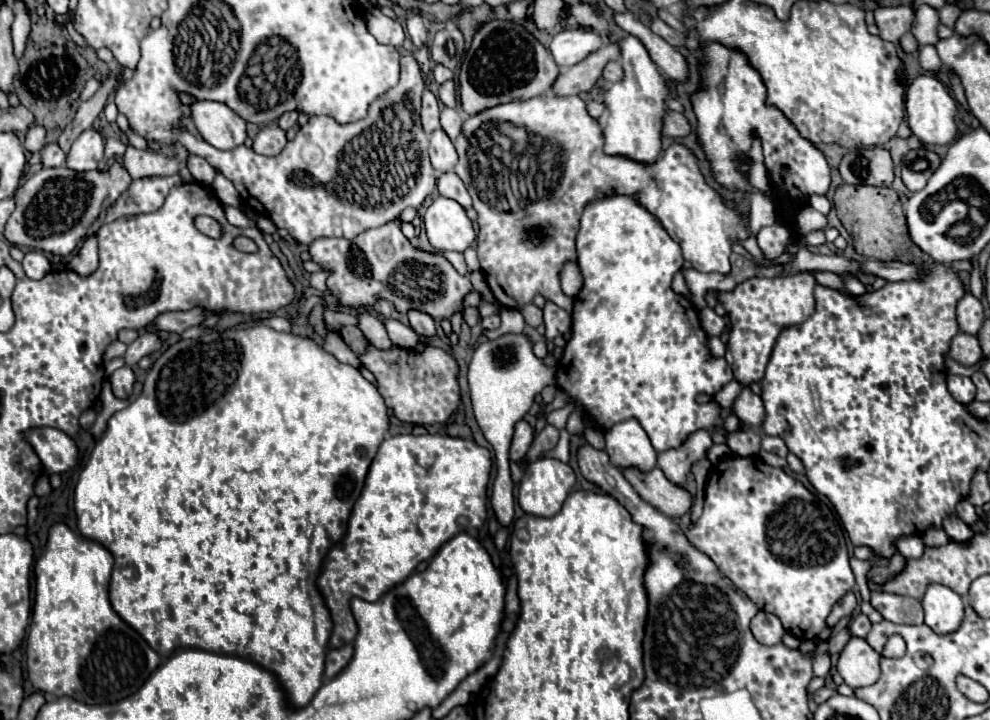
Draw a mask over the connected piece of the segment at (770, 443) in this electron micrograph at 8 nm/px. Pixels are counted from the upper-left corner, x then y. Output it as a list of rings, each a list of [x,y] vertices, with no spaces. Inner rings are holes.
[[[763,436],[763,450],[767,450],[767,452],[773,452],[773,454],[777,454],[777,456],[787,456],[787,446],[785,446],[785,442],[781,440],[781,438],[777,438],[777,436]]]

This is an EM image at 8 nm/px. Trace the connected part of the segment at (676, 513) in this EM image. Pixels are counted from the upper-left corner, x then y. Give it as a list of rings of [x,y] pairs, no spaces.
[[[627,468],[621,472],[629,480],[629,484],[635,488],[635,492],[645,502],[655,506],[659,512],[673,516],[673,518],[681,518],[683,514],[691,510],[693,496],[685,488],[671,484],[659,468],[647,474],[637,472],[635,468]]]

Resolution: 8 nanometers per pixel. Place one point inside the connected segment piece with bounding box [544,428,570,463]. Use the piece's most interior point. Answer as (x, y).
(561, 451)

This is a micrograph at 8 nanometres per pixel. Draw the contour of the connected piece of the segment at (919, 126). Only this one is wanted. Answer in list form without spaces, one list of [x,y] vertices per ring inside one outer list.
[[[919,74],[909,82],[905,90],[905,110],[907,110],[907,124],[911,132],[925,144],[951,144],[955,140],[957,136],[955,100],[935,76]]]

